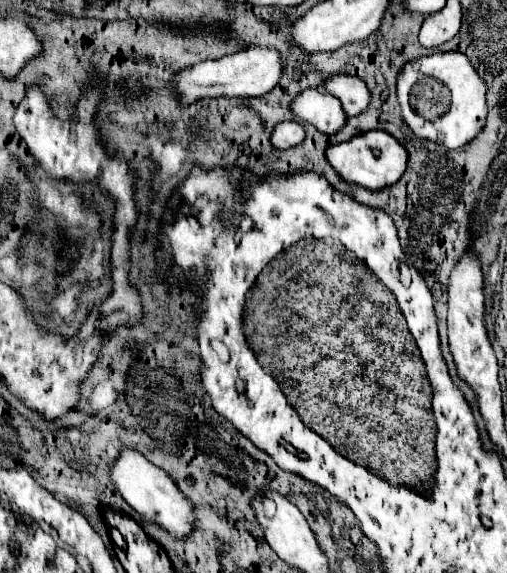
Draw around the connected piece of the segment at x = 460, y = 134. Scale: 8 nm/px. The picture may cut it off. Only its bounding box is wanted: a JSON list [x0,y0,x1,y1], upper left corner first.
[396,53,486,149]

